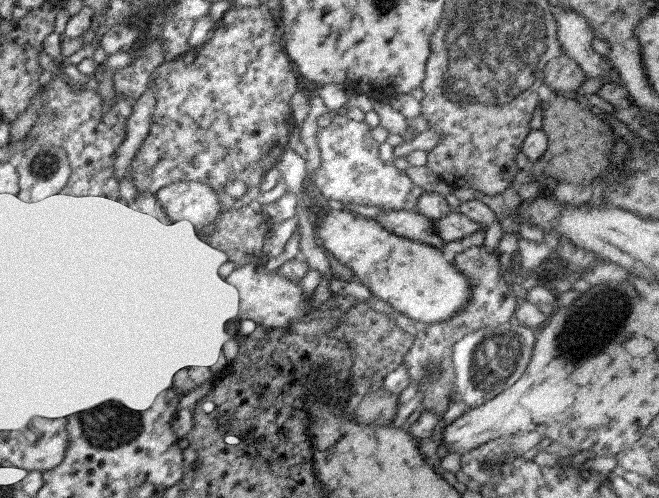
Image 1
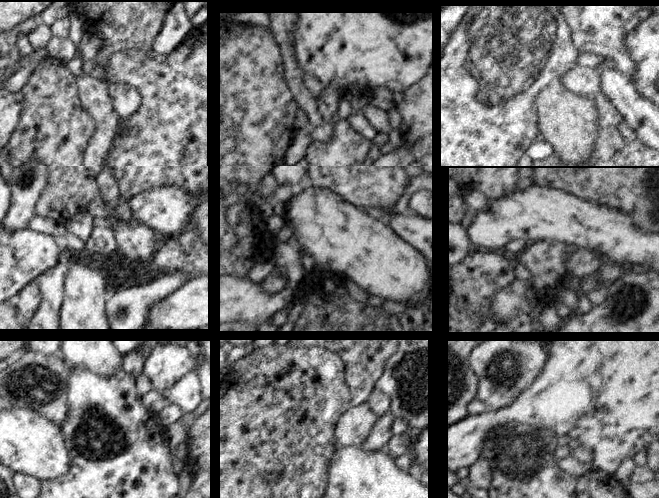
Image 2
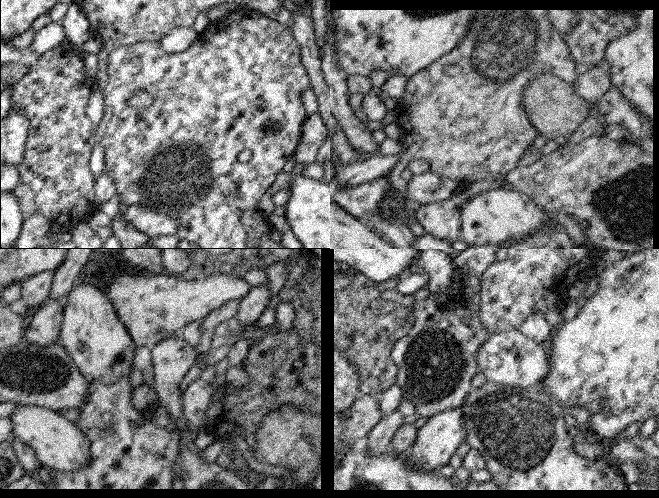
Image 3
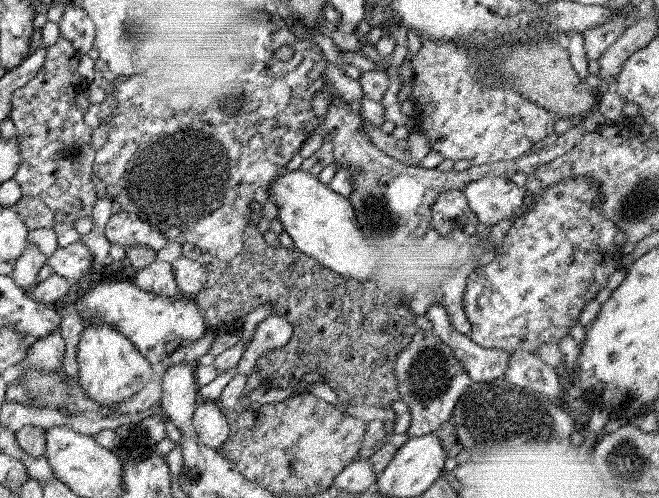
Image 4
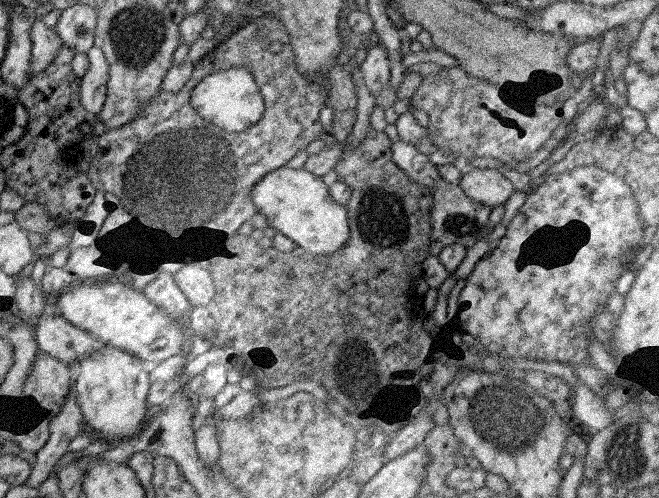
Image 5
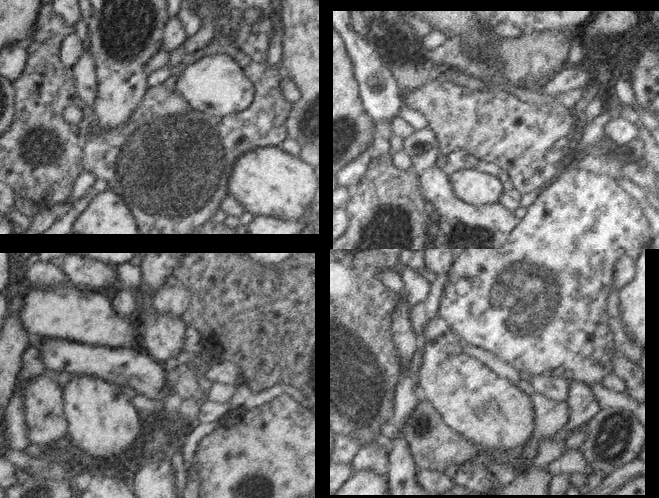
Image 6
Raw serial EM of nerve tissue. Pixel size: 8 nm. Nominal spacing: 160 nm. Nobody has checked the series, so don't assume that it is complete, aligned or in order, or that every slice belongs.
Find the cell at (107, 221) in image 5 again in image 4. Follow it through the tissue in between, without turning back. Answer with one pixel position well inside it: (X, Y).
(125, 230)

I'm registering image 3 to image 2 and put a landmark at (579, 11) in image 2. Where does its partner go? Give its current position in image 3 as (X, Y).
(571, 16)

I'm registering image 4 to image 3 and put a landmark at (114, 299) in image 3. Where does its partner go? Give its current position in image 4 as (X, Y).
(123, 308)

